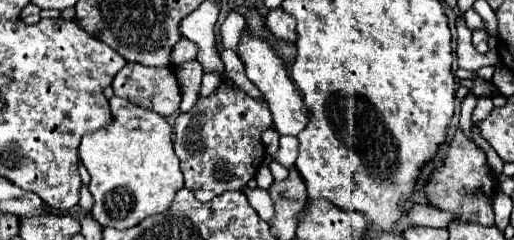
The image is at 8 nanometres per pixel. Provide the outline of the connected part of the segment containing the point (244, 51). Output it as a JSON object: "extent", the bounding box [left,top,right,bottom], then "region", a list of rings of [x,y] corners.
{"extent":[239,33,309,135],"region":[[[247,33],[241,35],[241,43],[239,43],[239,57],[245,65],[245,73],[249,77],[249,81],[265,95],[267,103],[269,103],[269,109],[271,109],[271,115],[273,115],[273,123],[275,123],[275,129],[281,133],[281,135],[299,135],[305,125],[309,123],[309,113],[307,109],[303,111],[305,103],[303,103],[303,97],[297,93],[297,89],[293,87],[293,81],[287,77],[287,71],[285,67],[281,65],[279,57],[257,37],[249,37]]]}

